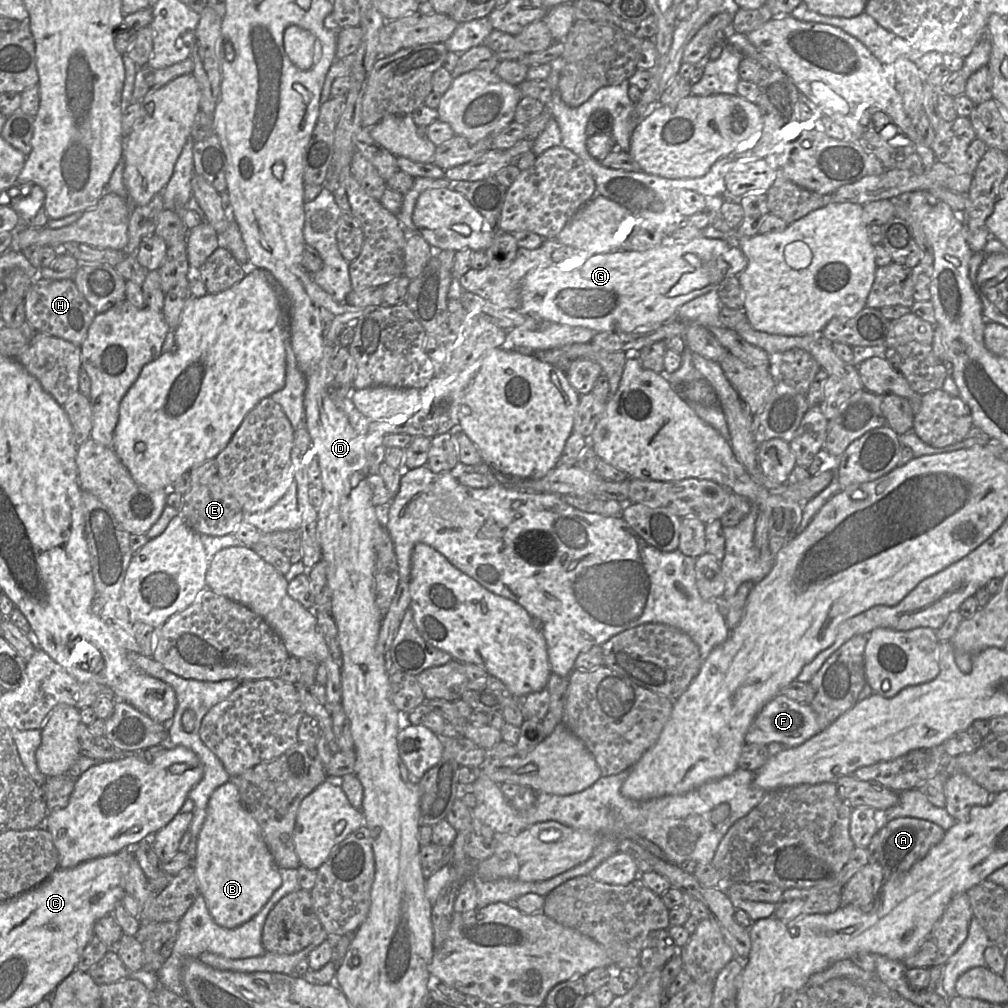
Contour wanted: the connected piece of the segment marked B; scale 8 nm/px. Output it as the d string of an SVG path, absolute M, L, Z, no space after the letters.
M231 781L215 789L209 798L192 867L210 915L216 924L228 929L252 919L282 884L279 867L265 843L263 832Z

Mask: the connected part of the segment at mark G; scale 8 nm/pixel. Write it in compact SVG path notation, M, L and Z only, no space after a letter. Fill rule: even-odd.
M699 235L692 239L662 239L659 243L653 243L652 246L647 246L646 250L616 250L608 253L593 254L583 258L580 265L568 269L559 269L556 266L551 266L544 269L536 269L527 274L523 280L520 290L520 309L528 316L533 316L542 322L554 322L568 325L579 325L597 331L616 331L616 330L632 330L636 327L663 322L674 318L678 308L684 303L696 298L705 293L699 291L708 285L718 285L724 278L735 276L745 267L745 259L739 248L724 239L709 238L704 235Z

